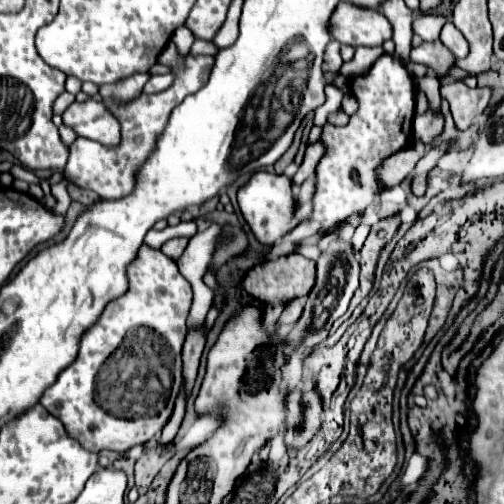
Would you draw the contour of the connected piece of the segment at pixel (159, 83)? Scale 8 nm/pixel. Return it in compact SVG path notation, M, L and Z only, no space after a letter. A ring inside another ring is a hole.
M164 74L164 76L150 76L150 80L144 86L146 94L156 94L166 90L172 84L172 74Z

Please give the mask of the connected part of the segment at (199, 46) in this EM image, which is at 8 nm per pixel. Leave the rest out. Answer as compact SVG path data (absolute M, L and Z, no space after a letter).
M198 38L194 44L192 44L192 50L190 52L198 52L198 54L216 54L216 46L214 46L214 42L212 40L202 40L202 38Z

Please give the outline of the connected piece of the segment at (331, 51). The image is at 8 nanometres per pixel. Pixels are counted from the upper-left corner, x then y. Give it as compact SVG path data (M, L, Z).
M330 42L330 46L326 46L326 54L324 54L324 74L326 72L340 72L340 68L342 68L340 44Z

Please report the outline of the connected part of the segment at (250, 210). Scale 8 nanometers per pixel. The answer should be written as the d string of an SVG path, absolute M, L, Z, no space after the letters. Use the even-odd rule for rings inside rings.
M270 172L252 174L252 178L240 188L238 204L240 204L240 208L244 208L242 210L244 220L248 222L256 240L264 246L272 246L278 238L286 236L292 228L298 226L298 220L294 216L296 214L296 198L292 194L292 180L284 174L270 174ZM246 186L252 186L252 194L248 192ZM258 190L260 190L260 194L258 194ZM244 192L248 192L248 194L244 194Z

